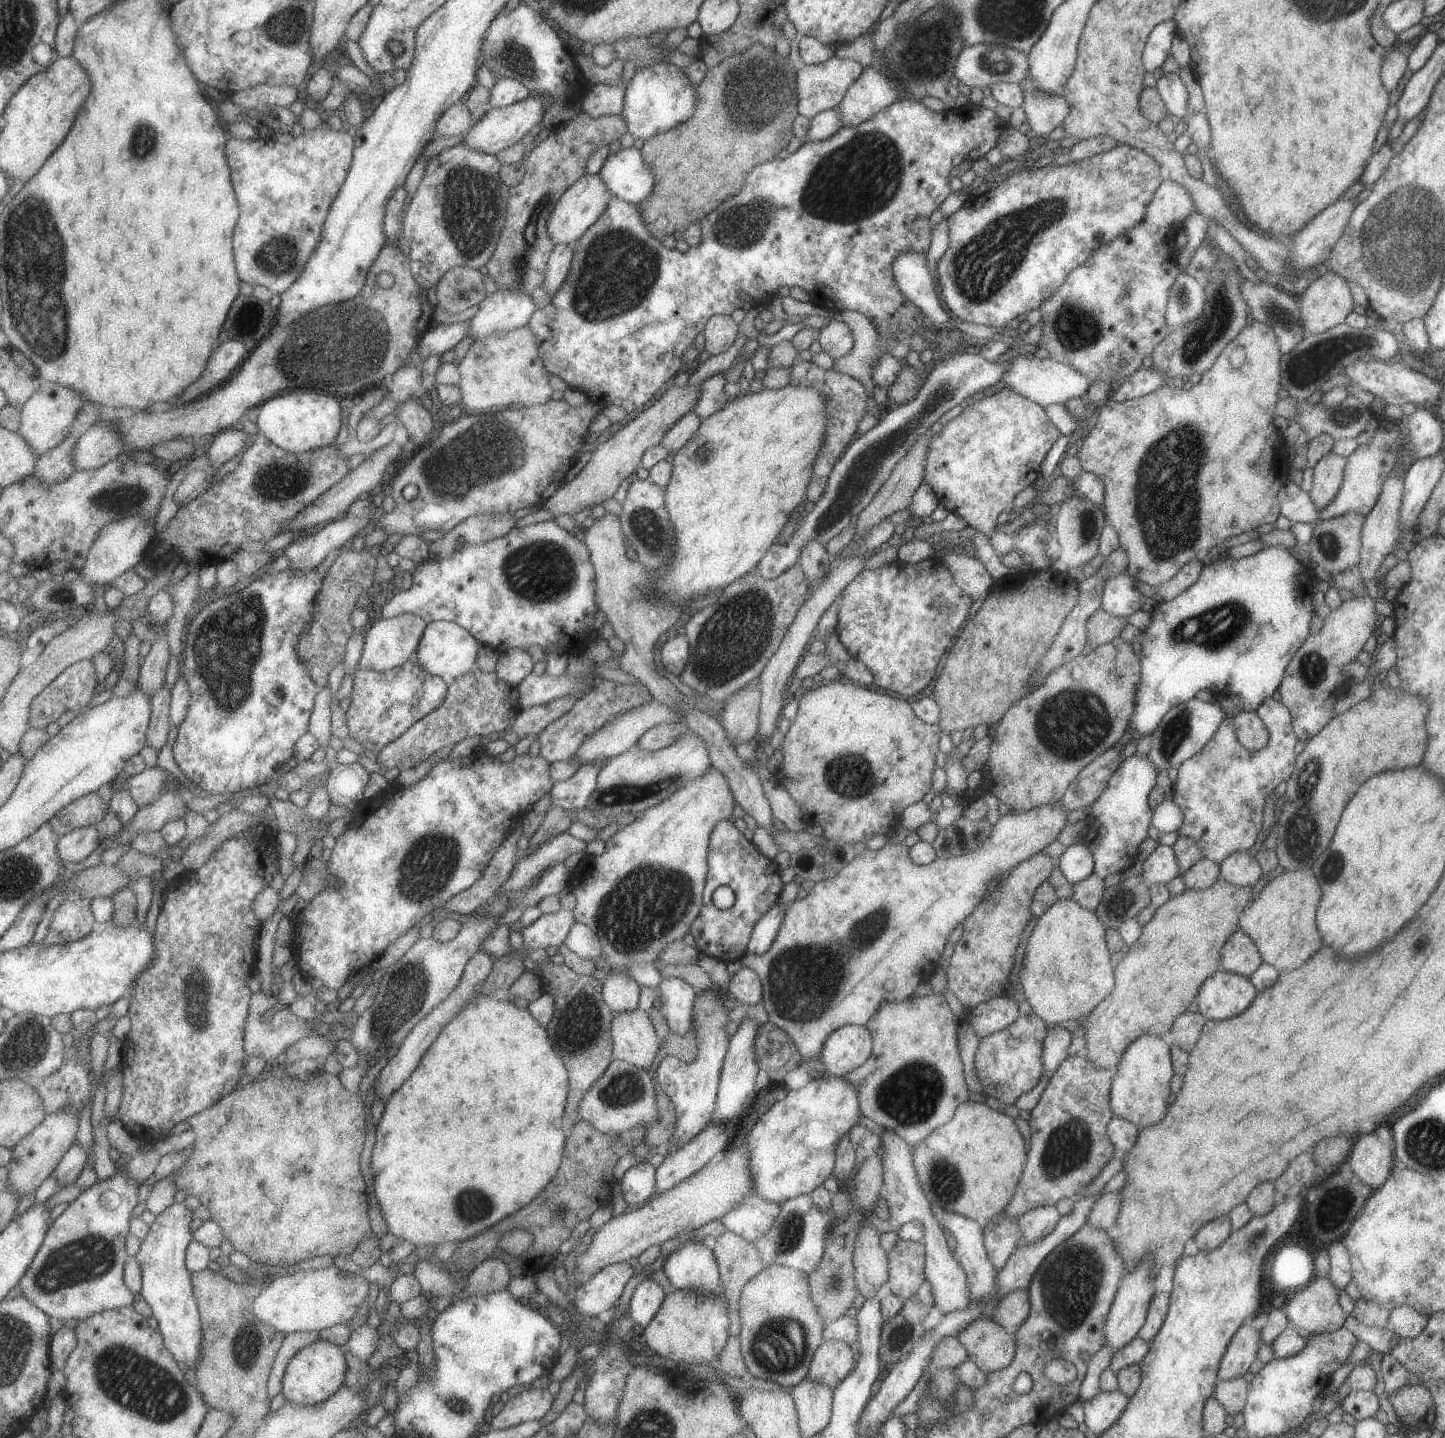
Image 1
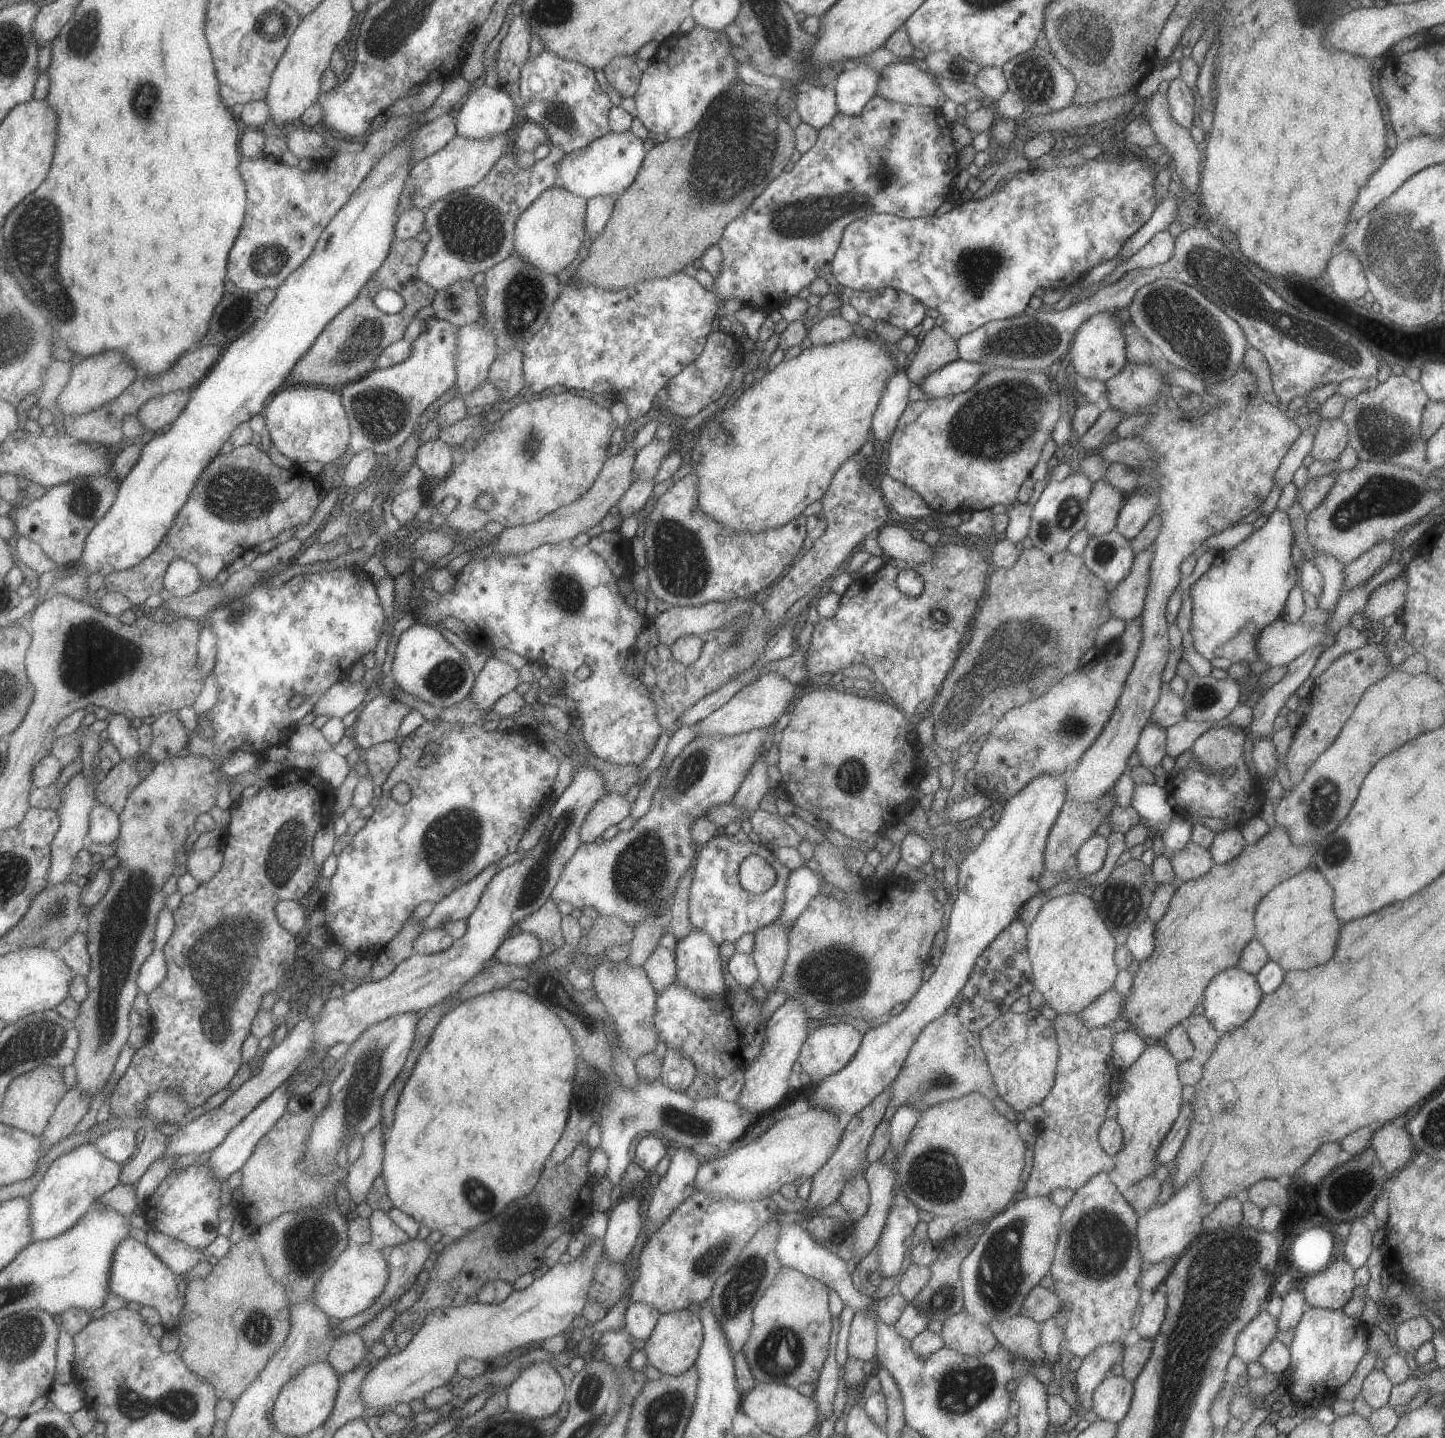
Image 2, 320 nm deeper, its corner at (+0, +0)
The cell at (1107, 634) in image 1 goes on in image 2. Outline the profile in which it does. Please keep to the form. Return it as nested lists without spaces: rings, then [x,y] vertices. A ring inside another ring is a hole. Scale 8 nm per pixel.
[[[1154,543],[1135,554],[1131,571],[1109,594],[1107,603],[1112,617],[1125,622],[1142,614],[1151,577],[1151,564],[1154,558]]]

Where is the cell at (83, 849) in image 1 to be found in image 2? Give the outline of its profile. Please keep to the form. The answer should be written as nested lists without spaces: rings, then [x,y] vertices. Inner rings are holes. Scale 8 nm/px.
[[[99,803],[92,812],[90,841],[114,845],[123,829],[121,814],[106,803]]]

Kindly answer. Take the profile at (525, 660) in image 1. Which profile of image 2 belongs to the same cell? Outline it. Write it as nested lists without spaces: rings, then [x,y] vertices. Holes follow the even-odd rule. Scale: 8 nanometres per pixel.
[[[480,646],[481,651],[486,651],[491,659],[477,678],[477,685],[473,690],[474,702],[483,711],[492,709],[507,694],[520,686],[520,670],[514,668],[513,664],[502,662],[494,656],[494,651]]]

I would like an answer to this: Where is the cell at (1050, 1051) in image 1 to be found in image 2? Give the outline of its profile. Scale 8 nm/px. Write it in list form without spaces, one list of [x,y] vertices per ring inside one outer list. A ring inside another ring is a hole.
[[[1114,987],[1104,992],[1096,1000],[1093,1000],[1086,1008],[1082,1009],[1078,1015],[1083,1023],[1093,1029],[1099,1026],[1108,1025],[1116,1018],[1123,1016],[1123,1006],[1125,996],[1118,993]]]

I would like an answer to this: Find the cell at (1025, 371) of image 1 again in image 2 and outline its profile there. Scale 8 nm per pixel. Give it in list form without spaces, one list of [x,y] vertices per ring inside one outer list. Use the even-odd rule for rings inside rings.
[[[959,358],[928,375],[919,384],[919,388],[930,399],[954,396],[972,388],[984,373],[992,370],[983,364]]]

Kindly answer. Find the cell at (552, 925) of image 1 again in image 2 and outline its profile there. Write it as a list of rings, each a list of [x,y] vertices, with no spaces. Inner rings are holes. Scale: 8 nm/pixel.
[[[532,933],[508,938],[497,952],[496,958],[500,963],[508,965],[531,965],[542,956],[542,941],[537,934]]]

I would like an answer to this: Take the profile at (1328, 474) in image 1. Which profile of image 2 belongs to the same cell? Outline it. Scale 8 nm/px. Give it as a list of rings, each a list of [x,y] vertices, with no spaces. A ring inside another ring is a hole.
[[[1340,418],[1322,419],[1313,438],[1311,456],[1319,461],[1338,460],[1340,453],[1349,445],[1349,430]]]

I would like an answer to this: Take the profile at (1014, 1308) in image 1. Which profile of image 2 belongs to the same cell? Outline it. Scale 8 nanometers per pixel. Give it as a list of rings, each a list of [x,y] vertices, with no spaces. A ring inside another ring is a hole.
[[[1036,1285],[1026,1297],[1021,1314],[1030,1317],[1040,1324],[1061,1312],[1060,1297],[1054,1290]]]

